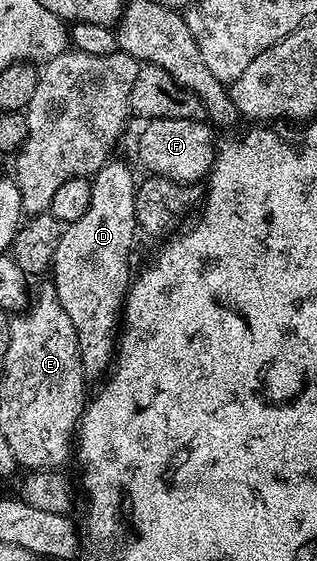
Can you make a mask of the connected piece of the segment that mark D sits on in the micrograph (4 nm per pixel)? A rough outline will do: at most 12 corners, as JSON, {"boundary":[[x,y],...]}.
{"boundary":[[110,159],[62,228],[52,287],[81,370],[115,360],[138,182]]}

